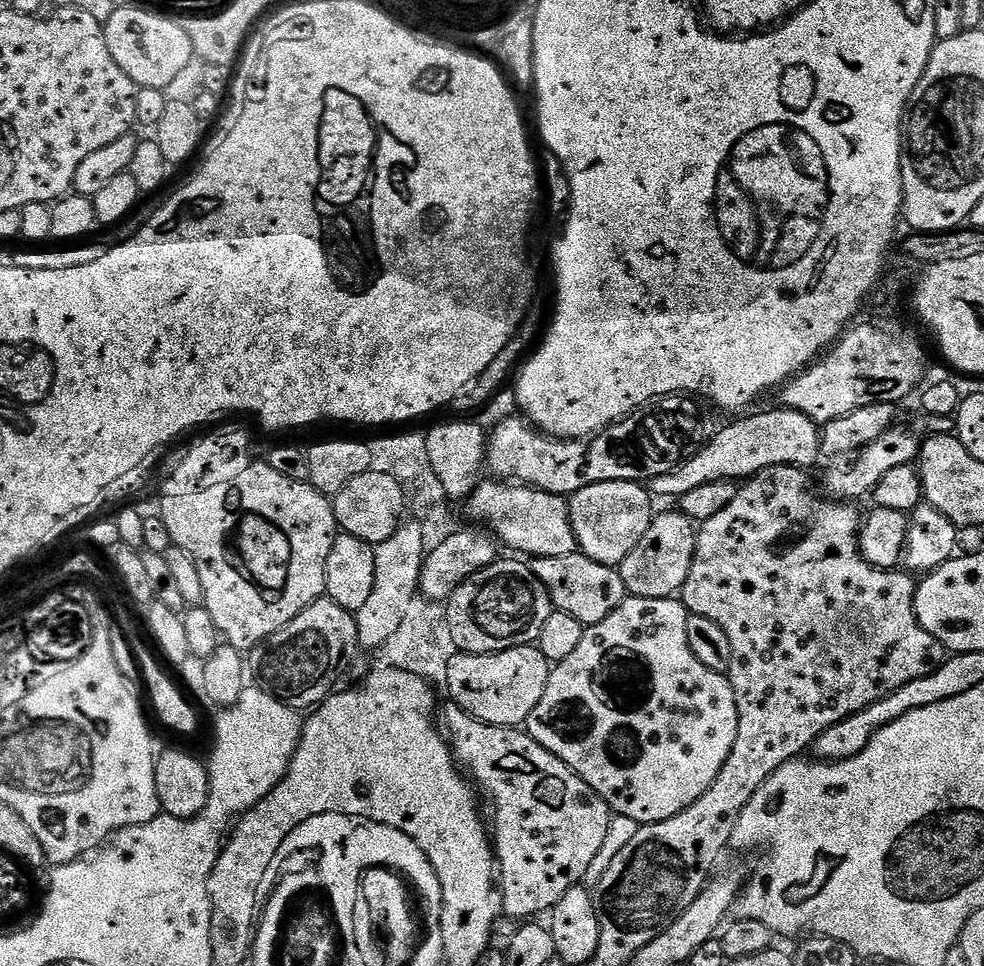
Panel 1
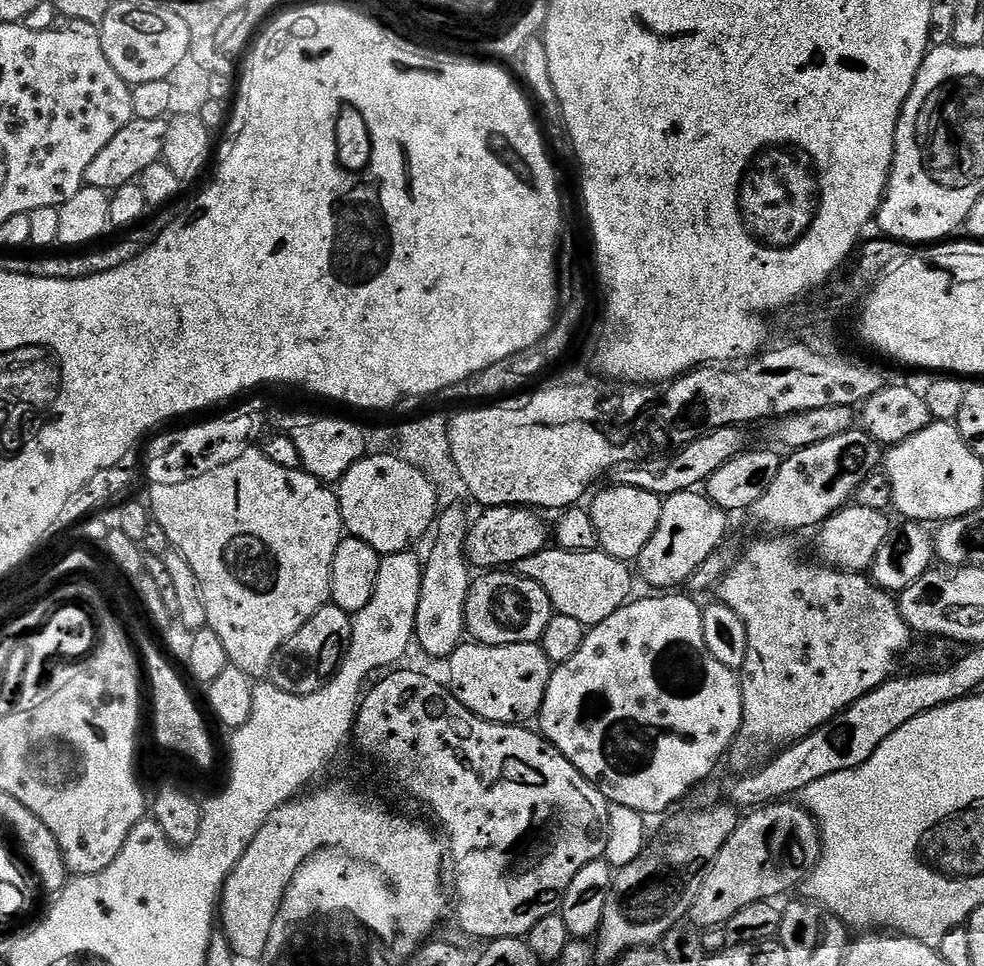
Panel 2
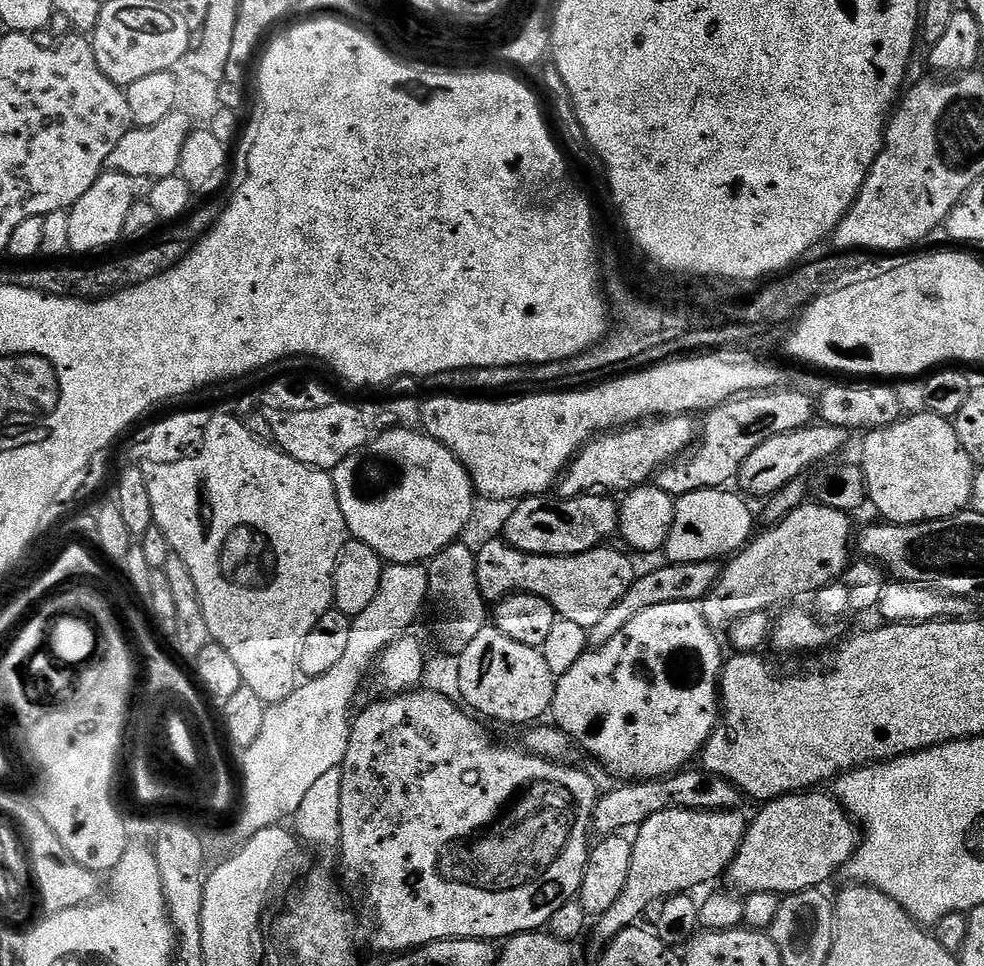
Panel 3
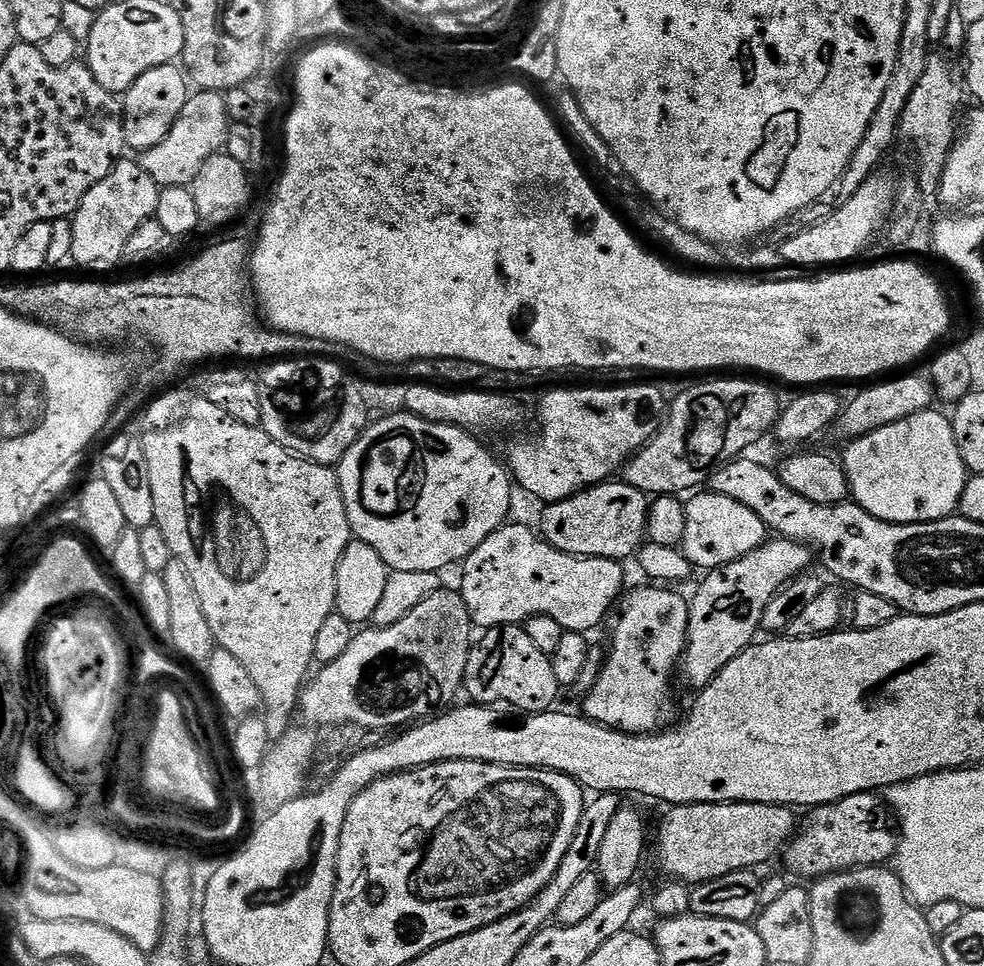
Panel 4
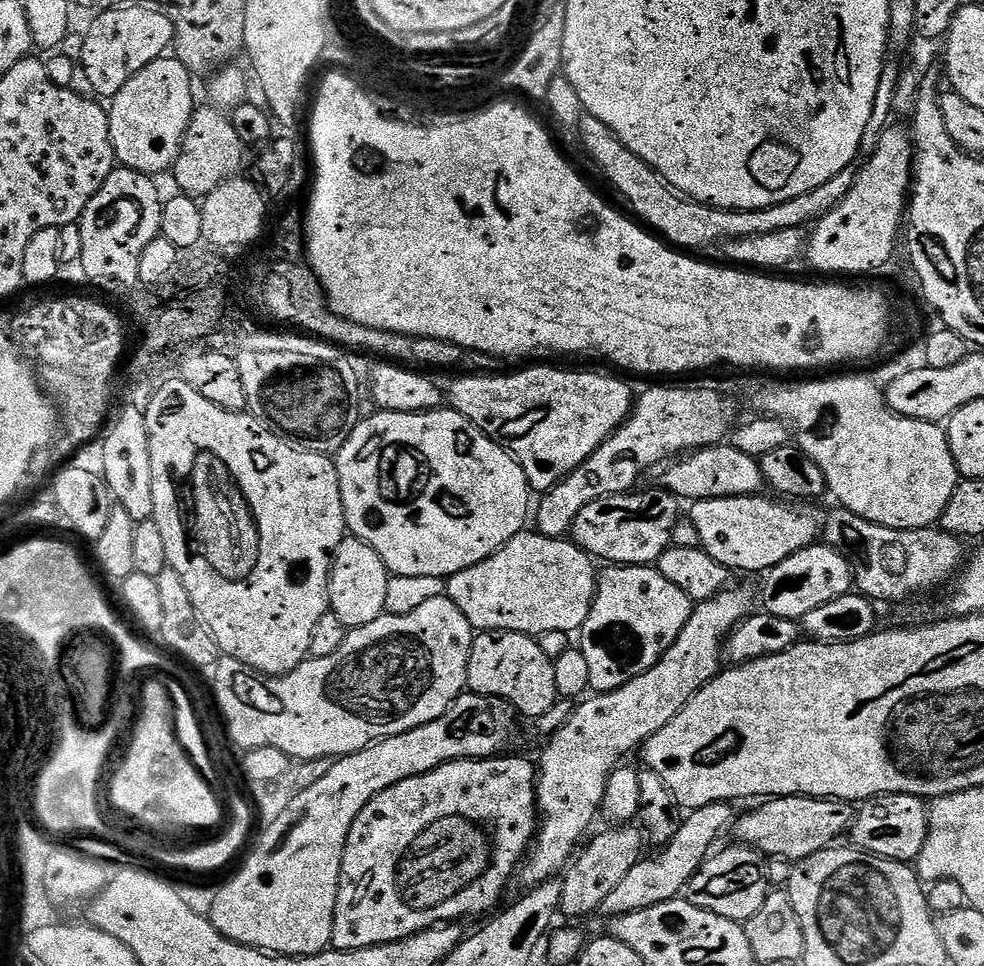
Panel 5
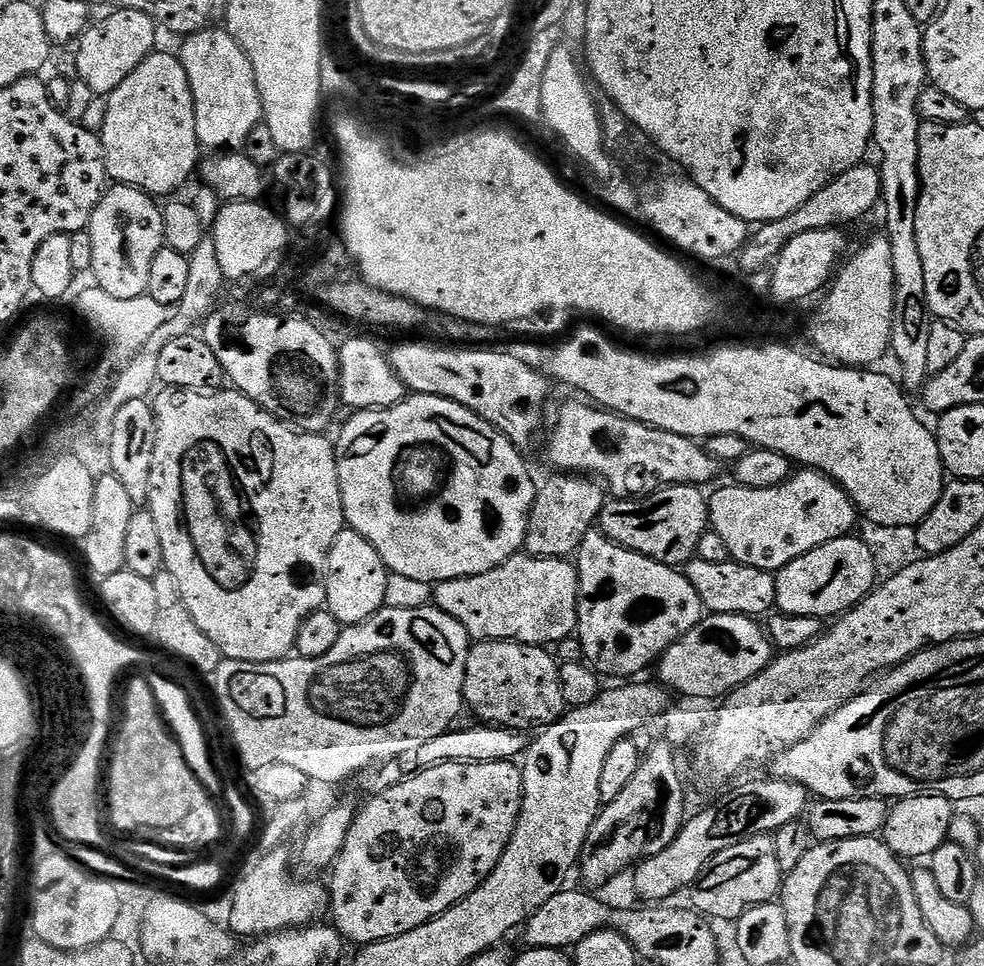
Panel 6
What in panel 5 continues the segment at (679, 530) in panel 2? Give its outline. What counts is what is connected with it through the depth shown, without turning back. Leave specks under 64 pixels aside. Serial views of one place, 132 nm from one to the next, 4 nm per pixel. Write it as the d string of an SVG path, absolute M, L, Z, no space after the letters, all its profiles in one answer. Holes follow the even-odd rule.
M767 495L735 496L698 500L691 505L690 518L698 530L700 547L714 562L722 562L733 573L763 574L778 566L790 554L817 543L822 532L822 520L816 517L815 507L793 506L779 499L767 500ZM784 503L784 504L779 504ZM789 504L789 505L788 505ZM796 507L796 508L791 508Z

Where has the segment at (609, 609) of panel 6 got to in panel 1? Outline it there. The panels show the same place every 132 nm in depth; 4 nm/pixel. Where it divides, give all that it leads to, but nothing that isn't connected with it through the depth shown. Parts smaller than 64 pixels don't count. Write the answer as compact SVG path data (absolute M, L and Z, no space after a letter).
M628 596L614 614L602 618L602 622L587 625L582 634L582 642L575 648L574 654L566 658L562 663L555 665L548 673L546 682L546 694L542 694L542 702L534 706L534 710L528 715L526 731L550 754L554 754L582 782L586 782L592 789L608 803L609 808L617 816L634 818L636 825L653 824L654 822L666 822L666 818L674 818L674 814L682 814L686 806L694 806L706 790L718 778L722 766L726 766L726 758L730 758L730 750L734 750L734 738L738 738L738 706L734 702L734 690L730 686L727 675L723 672L710 670L703 662L698 662L694 650L690 650L690 641L686 638L686 622L690 613L679 599L669 598L638 598Z

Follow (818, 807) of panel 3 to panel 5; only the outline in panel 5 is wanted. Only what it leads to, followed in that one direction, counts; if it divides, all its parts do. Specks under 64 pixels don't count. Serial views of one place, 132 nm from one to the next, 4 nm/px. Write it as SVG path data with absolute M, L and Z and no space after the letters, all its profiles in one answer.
M910 794L875 796L859 805L850 829L851 843L861 852L887 860L915 861L928 837L928 809L925 797Z

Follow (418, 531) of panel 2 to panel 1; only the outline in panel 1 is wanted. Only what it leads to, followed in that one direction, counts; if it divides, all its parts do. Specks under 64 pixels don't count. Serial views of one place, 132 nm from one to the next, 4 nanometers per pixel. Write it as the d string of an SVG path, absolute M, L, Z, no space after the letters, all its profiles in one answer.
M374 471L358 474L358 478L354 478L354 482L349 482L346 490L339 492L332 500L339 531L346 536L362 538L362 542L373 546L384 542L405 519L404 492L405 485L390 474Z

